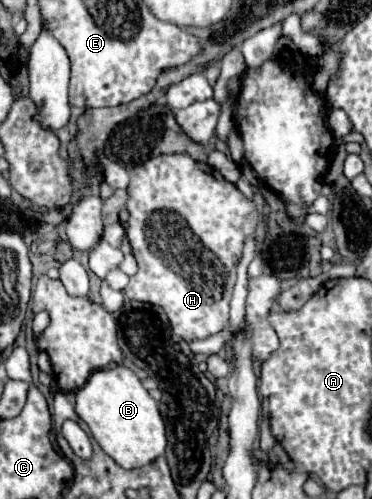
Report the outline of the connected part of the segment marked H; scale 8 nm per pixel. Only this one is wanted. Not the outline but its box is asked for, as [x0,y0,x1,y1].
[125,154,259,342]

